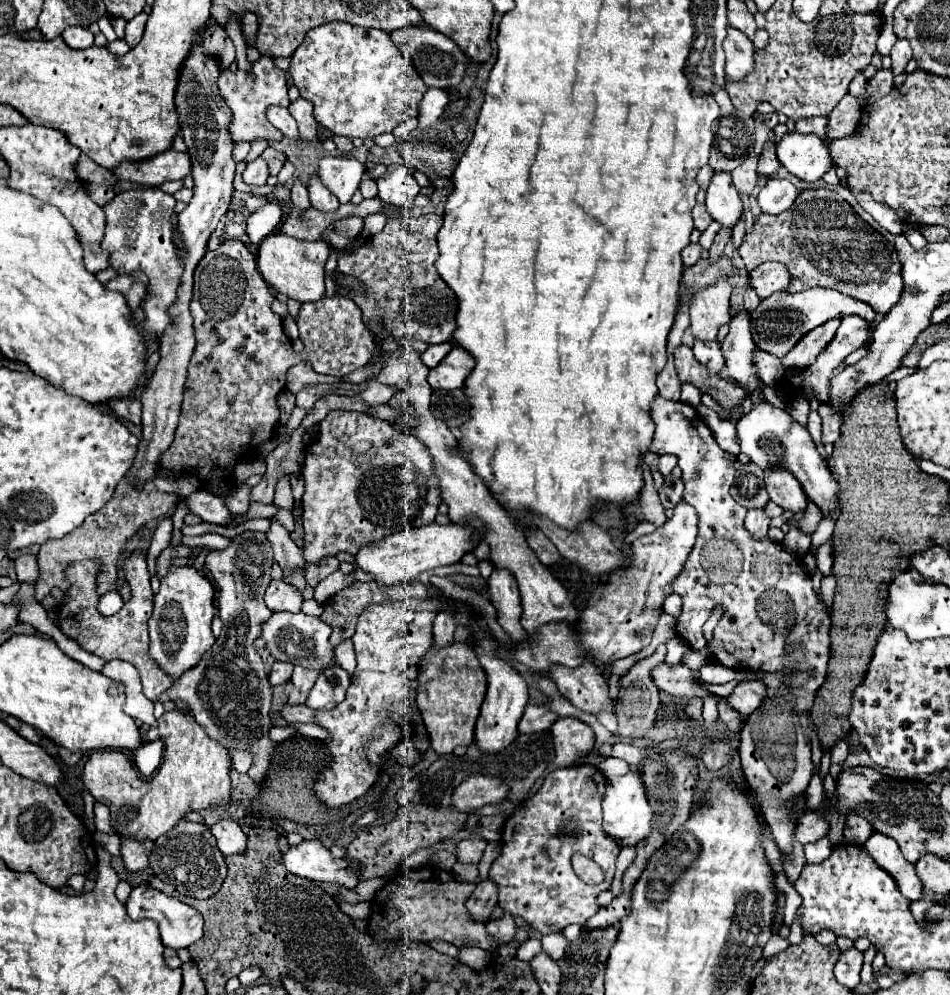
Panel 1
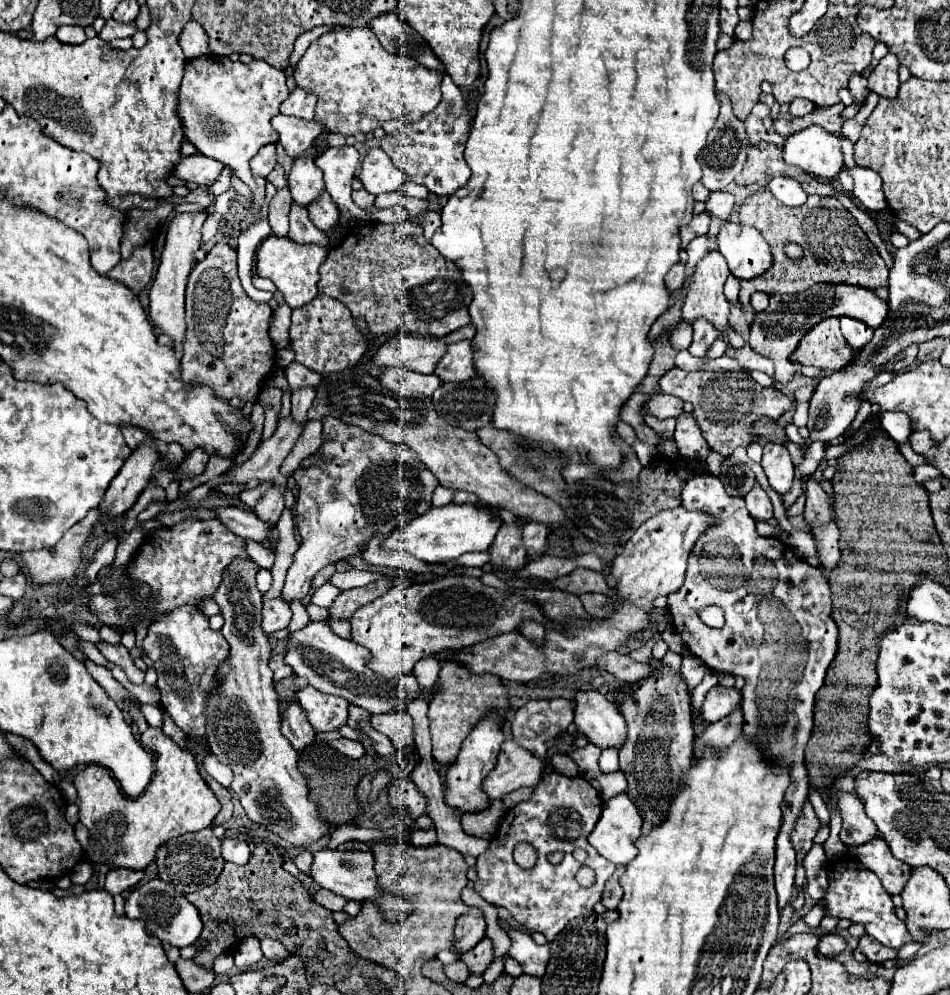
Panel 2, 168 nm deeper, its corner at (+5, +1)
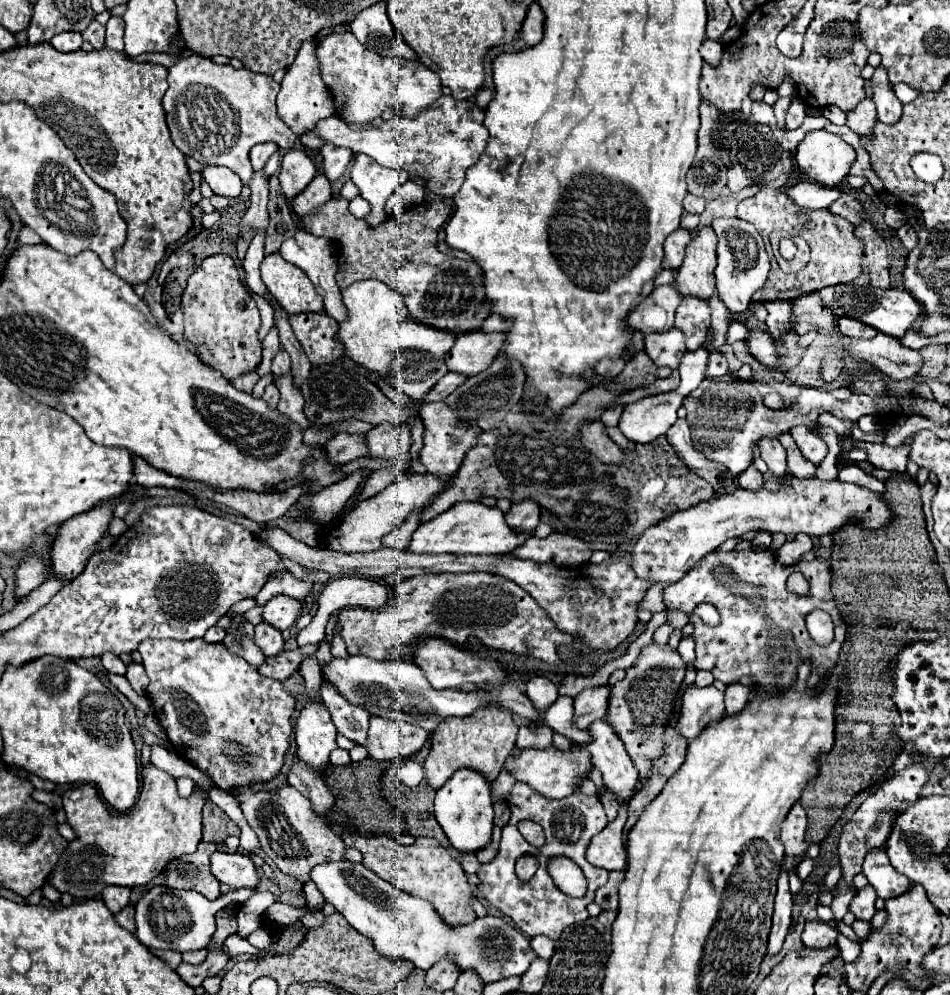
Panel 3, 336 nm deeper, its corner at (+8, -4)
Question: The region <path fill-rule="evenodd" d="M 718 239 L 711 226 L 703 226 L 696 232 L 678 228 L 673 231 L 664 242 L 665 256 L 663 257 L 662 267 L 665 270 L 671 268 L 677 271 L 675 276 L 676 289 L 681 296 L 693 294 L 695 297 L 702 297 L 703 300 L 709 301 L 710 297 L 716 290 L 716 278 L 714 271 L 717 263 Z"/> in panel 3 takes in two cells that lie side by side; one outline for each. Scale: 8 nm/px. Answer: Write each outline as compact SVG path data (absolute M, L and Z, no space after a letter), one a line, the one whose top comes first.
M703 226L692 233L682 267L677 271L673 284L681 296L693 294L709 301L716 290L717 246L717 235L711 226Z
M678 228L673 231L664 242L665 256L663 257L662 267L665 270L678 271L682 267L684 253L686 253L692 233L690 230Z

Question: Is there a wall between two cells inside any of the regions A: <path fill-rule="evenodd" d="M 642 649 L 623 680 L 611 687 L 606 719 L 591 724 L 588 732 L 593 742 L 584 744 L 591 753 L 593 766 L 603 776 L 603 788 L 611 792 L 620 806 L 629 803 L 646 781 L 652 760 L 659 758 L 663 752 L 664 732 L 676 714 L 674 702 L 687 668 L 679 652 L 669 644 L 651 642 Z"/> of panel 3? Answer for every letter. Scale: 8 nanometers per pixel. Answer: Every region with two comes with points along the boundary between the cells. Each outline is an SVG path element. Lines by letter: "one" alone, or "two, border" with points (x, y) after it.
A: two, border (605, 719), (617, 734), (632, 763), (638, 770), (638, 787)

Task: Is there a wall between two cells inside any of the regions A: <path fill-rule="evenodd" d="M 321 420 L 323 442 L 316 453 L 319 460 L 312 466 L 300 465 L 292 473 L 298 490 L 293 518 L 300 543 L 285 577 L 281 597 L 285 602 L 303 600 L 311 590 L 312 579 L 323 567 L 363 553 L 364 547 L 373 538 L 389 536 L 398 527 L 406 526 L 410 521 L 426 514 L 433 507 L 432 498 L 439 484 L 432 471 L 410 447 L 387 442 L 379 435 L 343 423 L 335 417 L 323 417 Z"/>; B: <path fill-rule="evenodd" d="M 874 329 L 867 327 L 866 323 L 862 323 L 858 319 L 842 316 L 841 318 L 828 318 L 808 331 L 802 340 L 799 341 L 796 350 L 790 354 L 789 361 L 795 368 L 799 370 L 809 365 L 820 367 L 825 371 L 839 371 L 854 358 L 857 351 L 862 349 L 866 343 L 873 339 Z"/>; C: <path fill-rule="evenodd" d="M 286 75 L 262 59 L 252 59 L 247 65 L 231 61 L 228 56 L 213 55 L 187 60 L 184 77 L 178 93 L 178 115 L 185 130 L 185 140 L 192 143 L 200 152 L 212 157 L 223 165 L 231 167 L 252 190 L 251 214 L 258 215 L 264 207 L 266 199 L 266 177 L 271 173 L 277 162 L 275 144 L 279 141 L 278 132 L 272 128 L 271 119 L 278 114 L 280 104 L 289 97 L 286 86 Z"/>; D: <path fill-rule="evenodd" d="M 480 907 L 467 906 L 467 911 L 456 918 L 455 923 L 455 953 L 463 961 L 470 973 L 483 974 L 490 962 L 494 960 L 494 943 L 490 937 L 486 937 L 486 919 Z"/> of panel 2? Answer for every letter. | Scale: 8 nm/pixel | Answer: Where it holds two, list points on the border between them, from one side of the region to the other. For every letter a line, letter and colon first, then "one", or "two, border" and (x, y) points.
A: one
B: two, border (839, 318), (838, 323), (843, 338), (856, 351)
C: two, border (274, 144), (267, 143), (264, 145), (248, 162), (250, 170), (264, 178)
D: two, border (485, 936), (472, 948), (458, 955)

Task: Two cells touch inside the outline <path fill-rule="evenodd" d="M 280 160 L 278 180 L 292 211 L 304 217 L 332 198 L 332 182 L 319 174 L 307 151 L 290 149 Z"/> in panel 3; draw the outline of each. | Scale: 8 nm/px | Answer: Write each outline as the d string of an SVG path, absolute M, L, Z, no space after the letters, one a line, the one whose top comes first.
M290 149L282 157L278 180L284 196L291 202L299 192L303 192L318 172L307 151Z
M317 173L311 183L299 192L291 201L291 209L297 216L304 217L318 211L325 202L332 198L332 182L324 176L324 173Z

